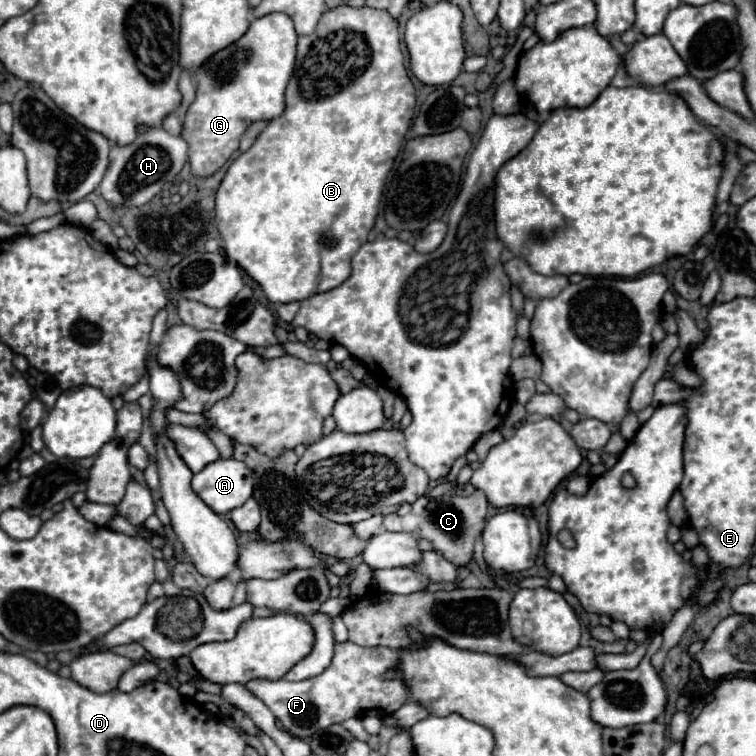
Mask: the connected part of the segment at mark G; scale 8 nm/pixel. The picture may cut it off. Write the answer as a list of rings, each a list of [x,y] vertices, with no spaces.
[[[271,13],[255,19],[239,41],[195,69],[199,97],[189,105],[181,131],[189,145],[189,165],[195,177],[211,177],[229,161],[239,149],[247,123],[275,119],[285,111],[285,87],[295,69],[295,49],[297,33],[291,17]]]

